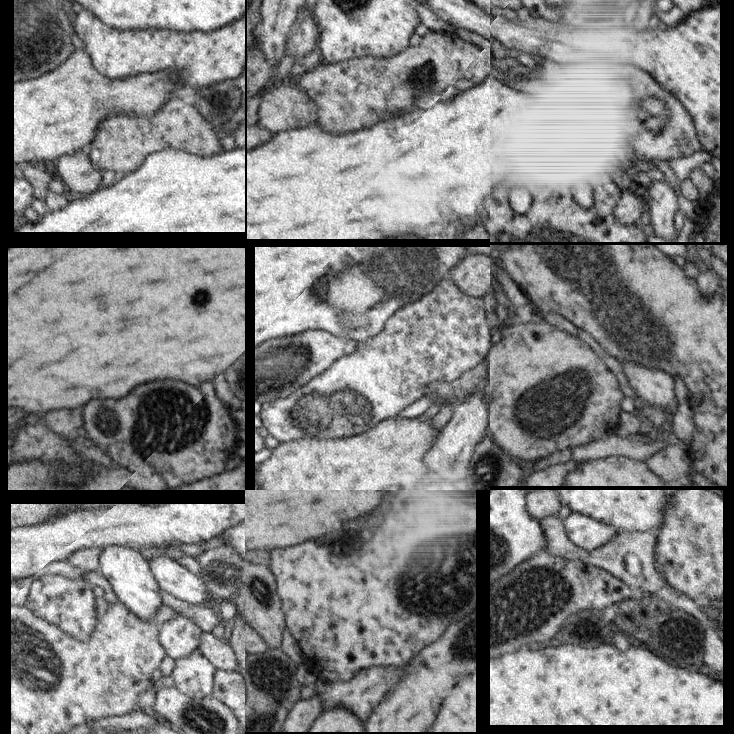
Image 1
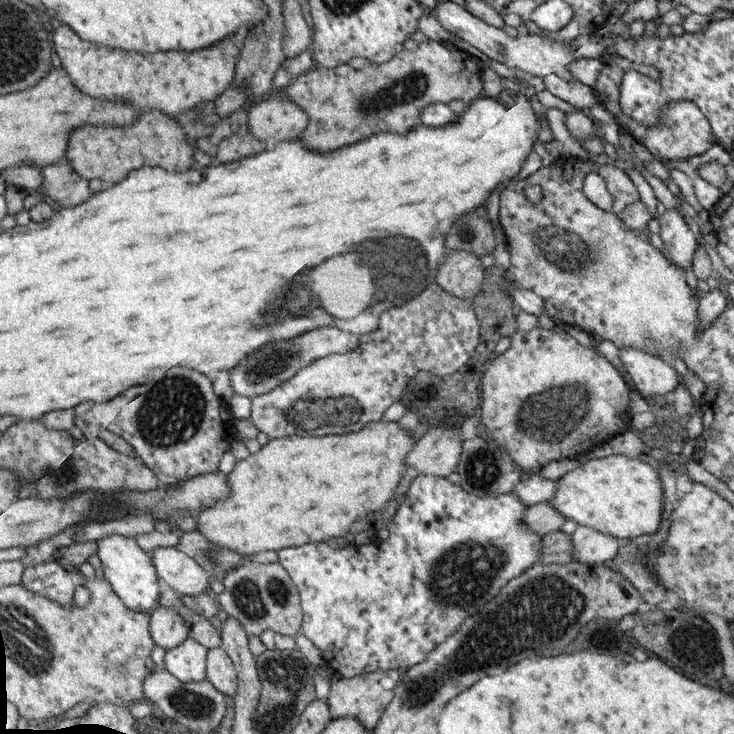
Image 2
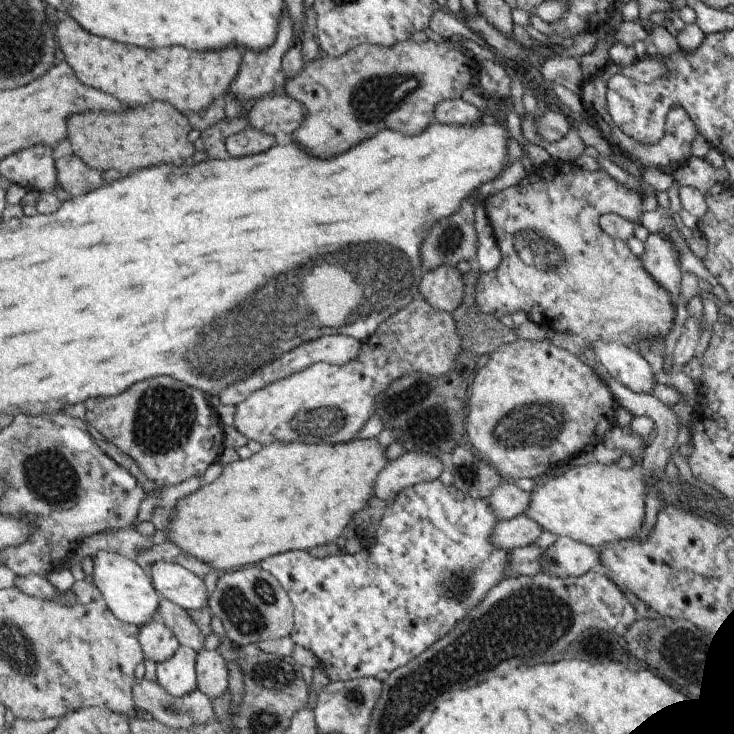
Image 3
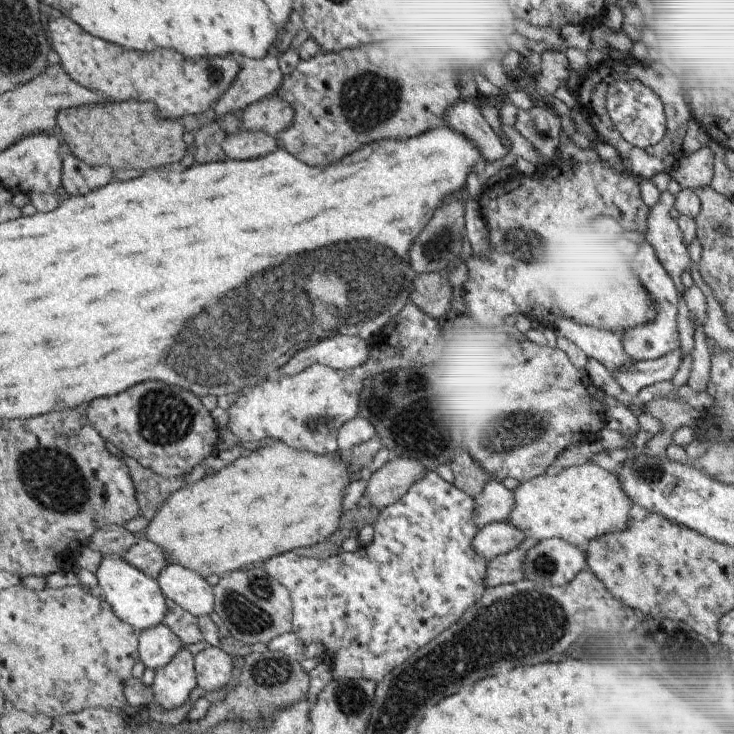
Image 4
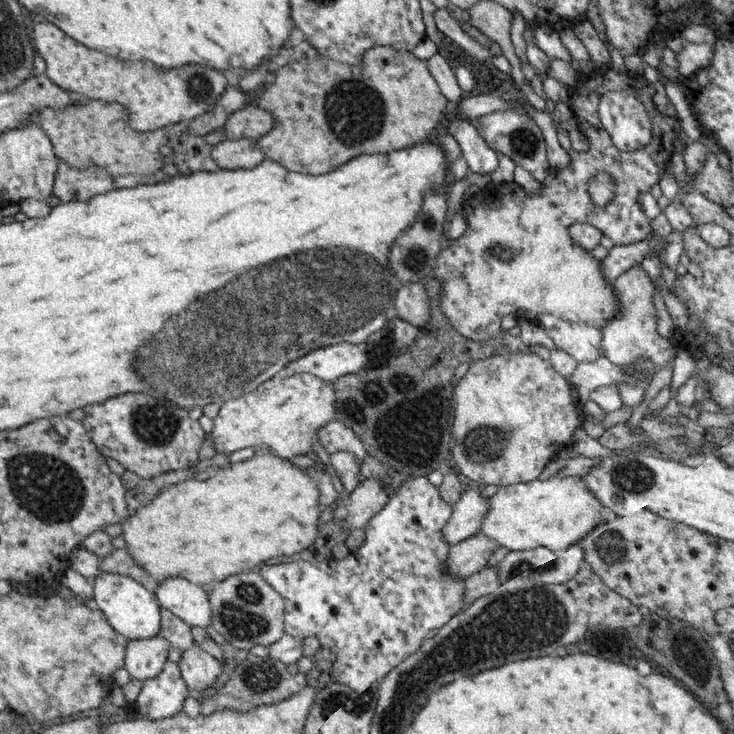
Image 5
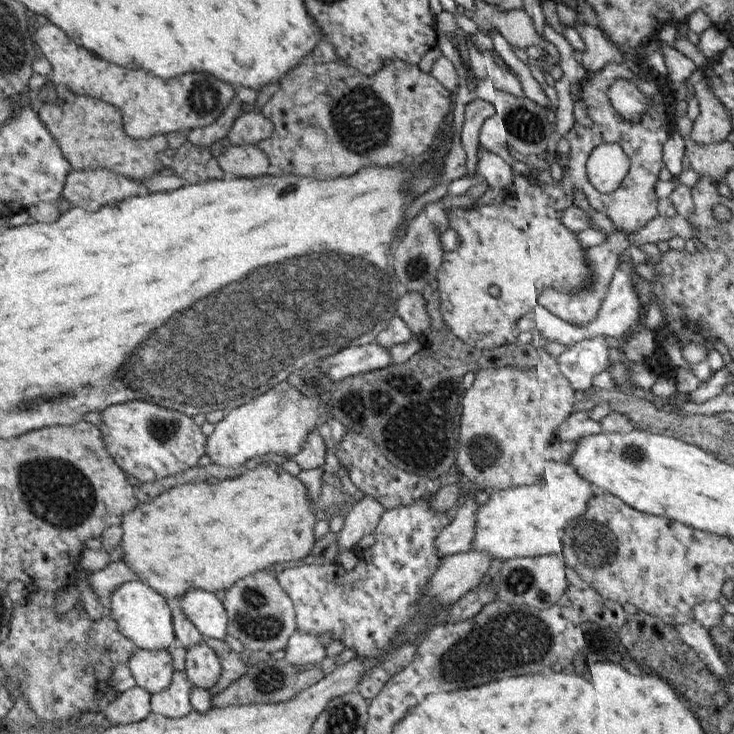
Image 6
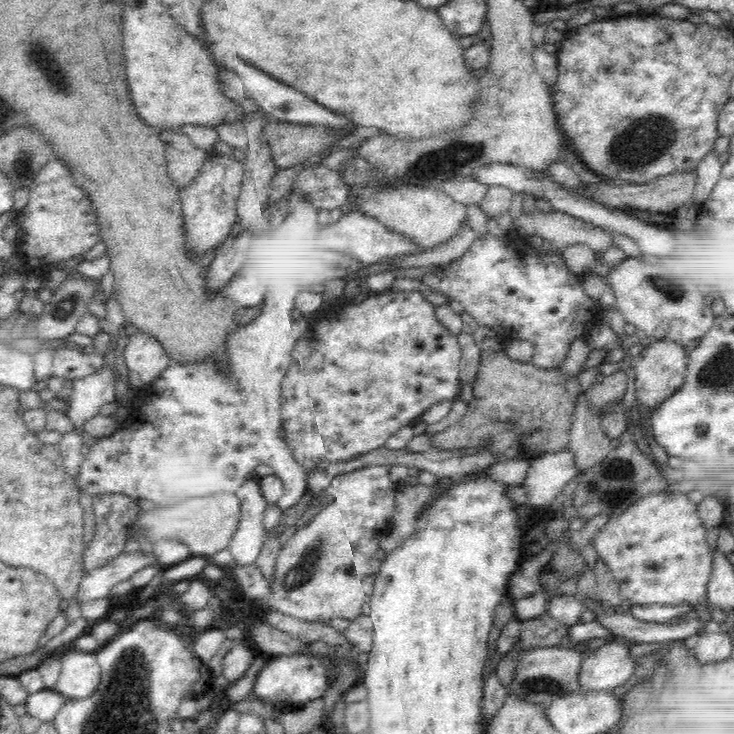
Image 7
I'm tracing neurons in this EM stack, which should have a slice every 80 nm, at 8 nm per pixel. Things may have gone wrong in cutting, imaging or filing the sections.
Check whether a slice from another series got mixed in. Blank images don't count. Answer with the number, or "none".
7

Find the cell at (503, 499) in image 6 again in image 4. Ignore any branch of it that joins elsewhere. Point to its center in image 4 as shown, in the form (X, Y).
(582, 502)

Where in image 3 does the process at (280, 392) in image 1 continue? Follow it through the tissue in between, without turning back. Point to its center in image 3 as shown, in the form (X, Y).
(340, 350)

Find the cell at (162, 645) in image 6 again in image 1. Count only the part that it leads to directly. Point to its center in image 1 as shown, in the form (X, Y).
(129, 571)

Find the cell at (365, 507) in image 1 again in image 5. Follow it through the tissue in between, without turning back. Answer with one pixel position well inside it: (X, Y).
(244, 516)

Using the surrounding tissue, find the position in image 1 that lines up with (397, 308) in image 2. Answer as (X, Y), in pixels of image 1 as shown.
(403, 311)

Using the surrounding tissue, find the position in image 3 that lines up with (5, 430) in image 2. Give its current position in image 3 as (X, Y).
(14, 423)

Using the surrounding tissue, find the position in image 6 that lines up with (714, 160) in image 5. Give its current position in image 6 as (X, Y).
(721, 141)

